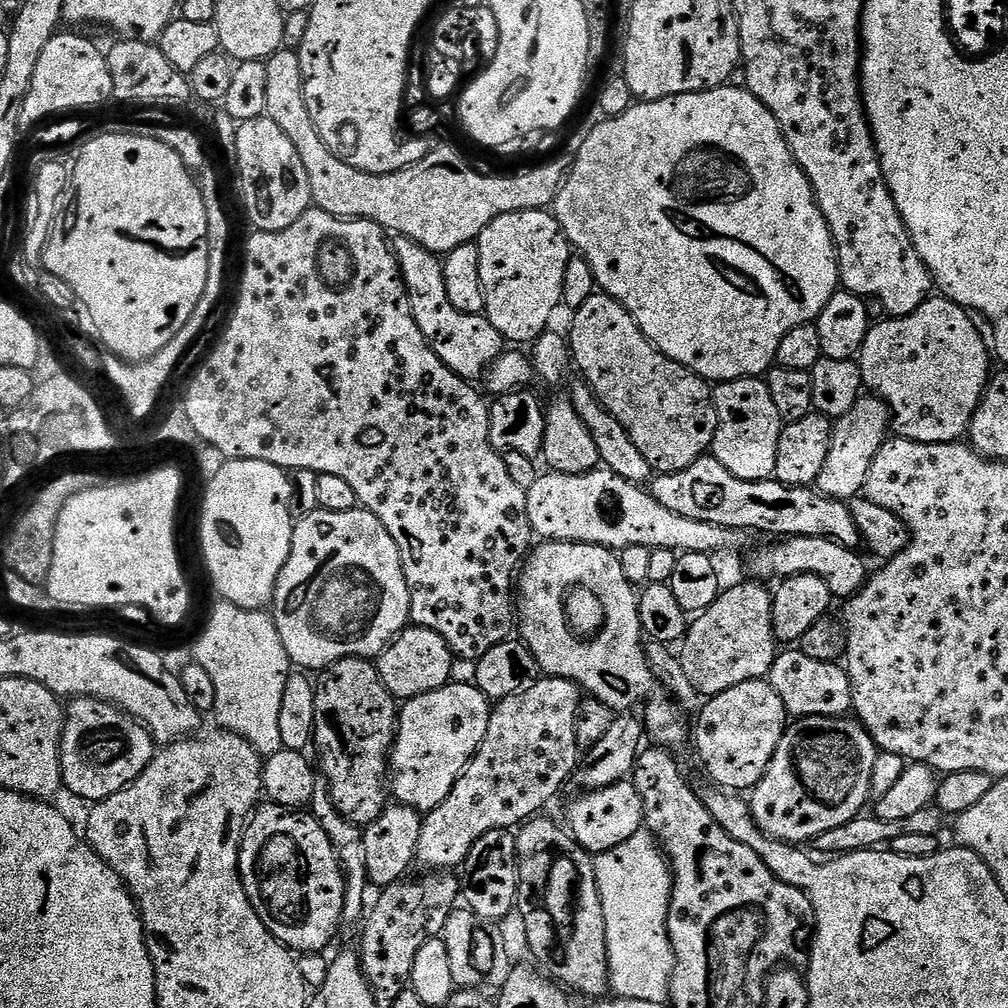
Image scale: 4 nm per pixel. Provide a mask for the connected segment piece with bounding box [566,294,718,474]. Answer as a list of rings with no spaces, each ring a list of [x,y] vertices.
[[[594,294],[586,298],[586,302],[582,302],[582,306],[575,309],[571,316],[572,329],[566,332],[566,339],[575,367],[576,364],[580,367],[584,375],[581,377],[592,387],[602,406],[606,406],[606,410],[614,414],[618,422],[622,422],[626,434],[630,434],[634,446],[642,450],[642,458],[650,462],[653,470],[660,474],[681,472],[711,449],[718,426],[718,414],[709,381],[659,352],[646,338],[646,334],[642,334],[632,314],[612,296]]]

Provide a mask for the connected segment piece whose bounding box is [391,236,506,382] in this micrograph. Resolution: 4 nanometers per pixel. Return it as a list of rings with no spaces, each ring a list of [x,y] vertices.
[[[396,236],[391,241],[392,251],[400,264],[400,272],[404,275],[404,285],[410,298],[410,306],[414,314],[414,322],[418,322],[418,330],[426,338],[426,342],[458,374],[466,381],[475,381],[483,377],[492,363],[505,351],[506,341],[494,330],[487,316],[481,314],[462,314],[455,306],[450,306],[450,298],[446,298],[446,278],[441,257],[424,248],[414,240],[404,236]]]

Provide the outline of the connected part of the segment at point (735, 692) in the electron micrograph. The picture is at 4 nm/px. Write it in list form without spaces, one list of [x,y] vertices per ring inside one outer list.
[[[767,679],[747,680],[711,697],[699,712],[696,724],[694,720],[694,744],[696,740],[700,760],[712,775],[711,783],[740,794],[755,788],[766,774],[774,750],[778,750],[778,742],[782,742],[790,723],[786,706],[782,706],[782,698],[778,698],[778,690],[774,690]]]

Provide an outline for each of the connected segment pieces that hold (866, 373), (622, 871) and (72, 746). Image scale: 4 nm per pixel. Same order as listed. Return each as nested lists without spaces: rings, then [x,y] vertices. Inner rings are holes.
[[[933,294],[918,310],[905,316],[885,318],[869,327],[858,353],[864,388],[887,402],[892,414],[891,427],[899,439],[954,444],[967,433],[993,371],[989,341],[971,319],[975,320],[967,308],[959,308],[943,294]]]
[[[648,830],[634,834],[622,846],[606,850],[595,857],[598,894],[602,898],[602,914],[606,918],[606,950],[611,991],[621,1000],[668,1000],[670,978],[674,974],[674,950],[668,937],[668,911],[672,897],[672,870],[659,840]]]
[[[78,696],[67,705],[60,739],[60,765],[63,787],[74,795],[87,802],[99,802],[118,794],[118,790],[139,778],[153,755],[152,733],[123,708],[95,696]]]

